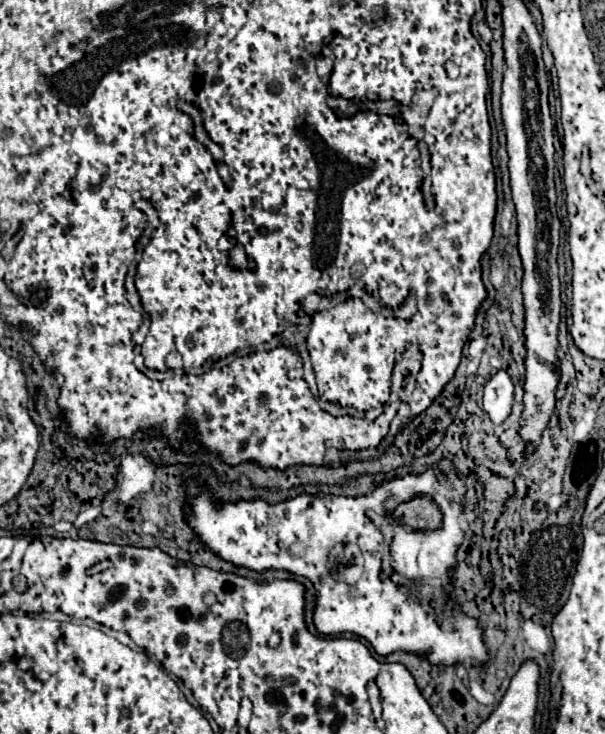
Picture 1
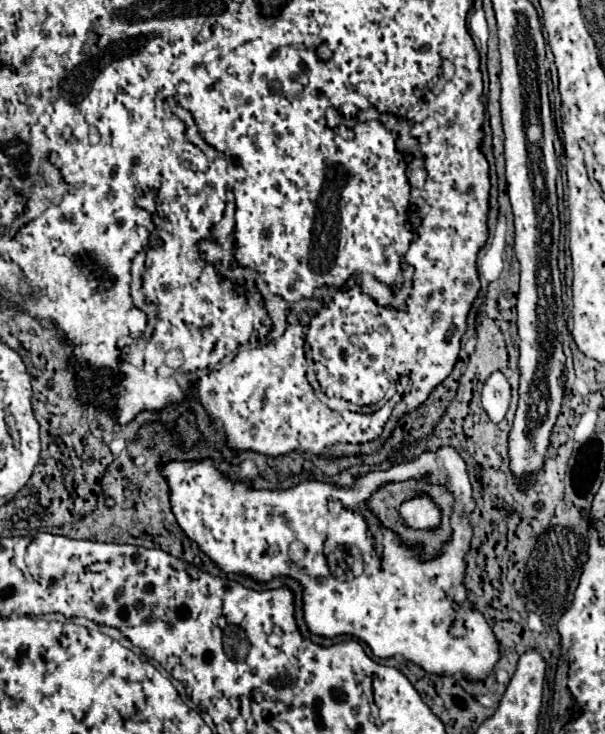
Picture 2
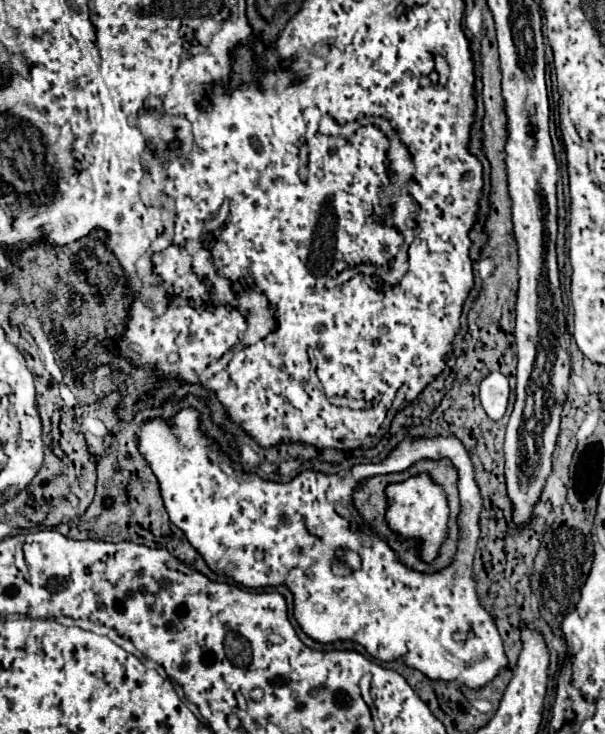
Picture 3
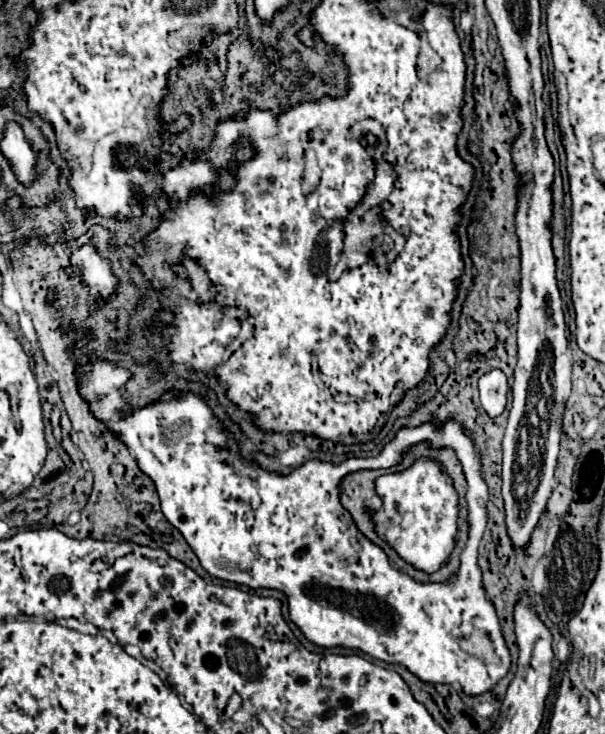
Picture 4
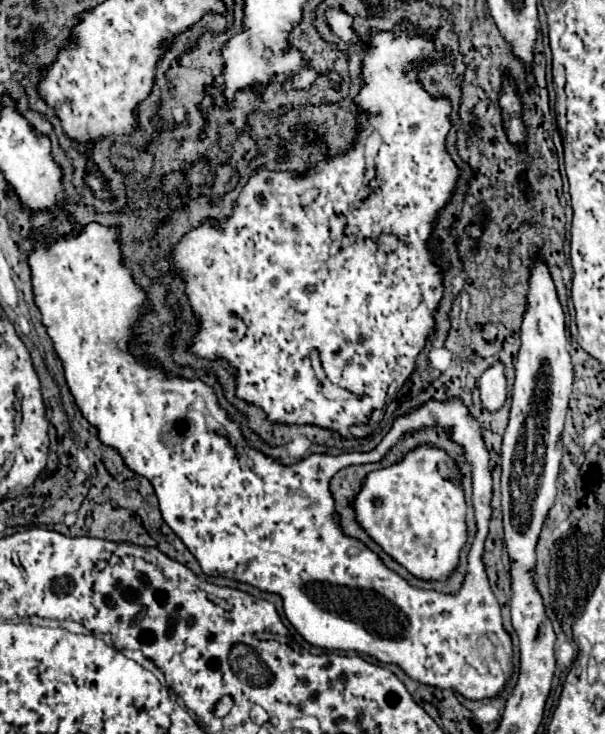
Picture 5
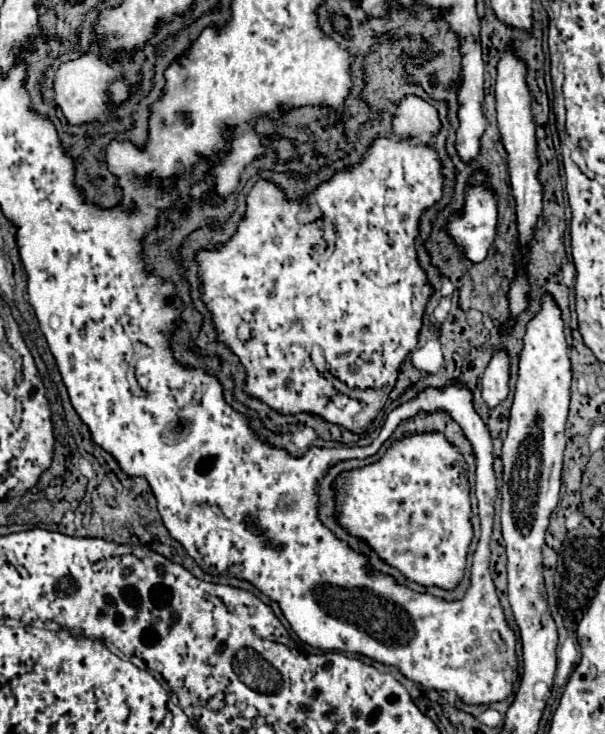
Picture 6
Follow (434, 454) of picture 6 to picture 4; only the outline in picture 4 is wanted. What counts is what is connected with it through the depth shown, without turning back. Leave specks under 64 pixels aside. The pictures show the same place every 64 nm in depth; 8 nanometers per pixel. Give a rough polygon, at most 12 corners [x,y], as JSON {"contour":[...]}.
{"contour":[[436,460],[374,480],[370,518],[426,574],[458,540],[458,492]]}

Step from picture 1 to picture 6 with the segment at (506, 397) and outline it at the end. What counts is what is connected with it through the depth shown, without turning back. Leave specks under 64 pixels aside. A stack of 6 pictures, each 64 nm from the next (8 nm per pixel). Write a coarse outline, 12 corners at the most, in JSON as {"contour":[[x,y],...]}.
{"contour":[[494,352],[482,374],[482,398],[498,406],[508,396],[510,356]]}

